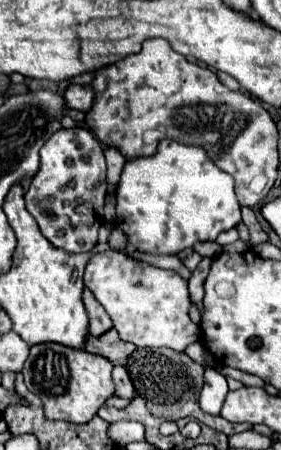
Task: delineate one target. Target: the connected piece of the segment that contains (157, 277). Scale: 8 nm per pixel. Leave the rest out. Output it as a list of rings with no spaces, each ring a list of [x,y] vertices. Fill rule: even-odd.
[[[105,250],[93,254],[93,258],[87,262],[85,286],[95,294],[95,298],[111,316],[121,340],[147,348],[167,346],[175,352],[183,352],[189,344],[199,340],[199,326],[193,324],[187,314],[187,280],[175,270],[163,270],[151,264],[137,264],[121,252]]]

